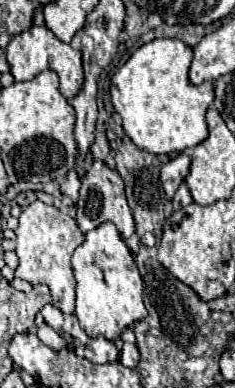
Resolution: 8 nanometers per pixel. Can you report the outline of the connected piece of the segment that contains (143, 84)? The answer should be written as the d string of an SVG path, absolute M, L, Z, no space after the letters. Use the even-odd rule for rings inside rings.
M154 39L142 45L138 51L134 51L132 57L112 75L110 101L114 105L114 111L122 117L124 133L132 139L132 143L138 149L154 155L172 155L192 149L208 137L206 109L214 101L214 87L212 83L202 83L198 87L190 85L188 81L190 63L192 63L192 49L186 43L178 39Z

